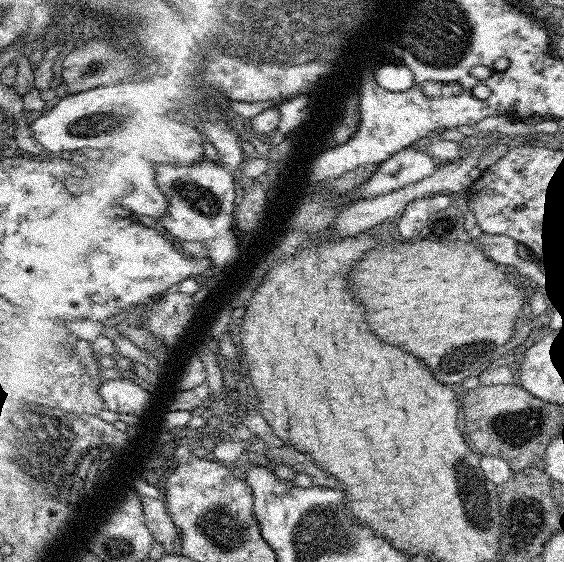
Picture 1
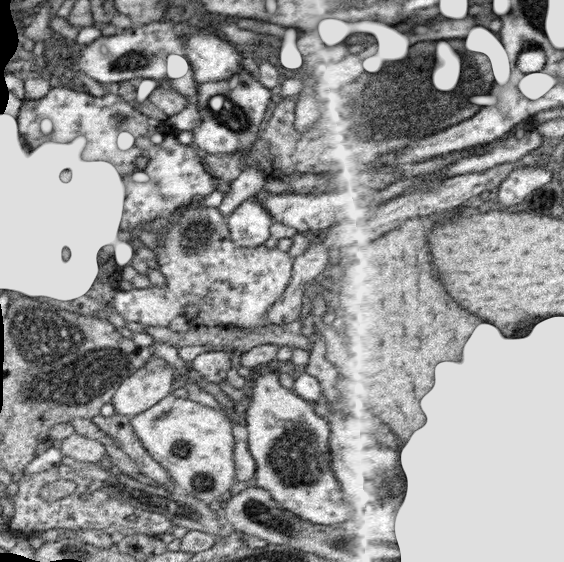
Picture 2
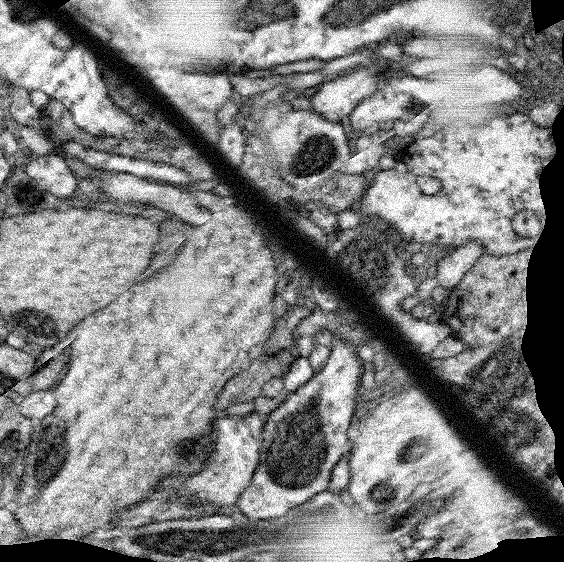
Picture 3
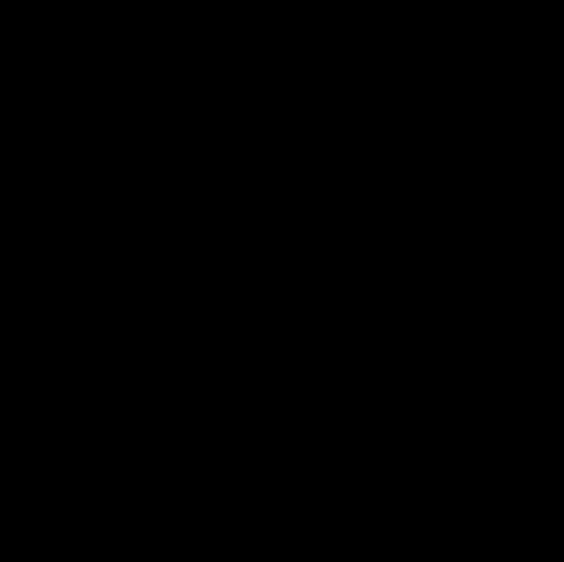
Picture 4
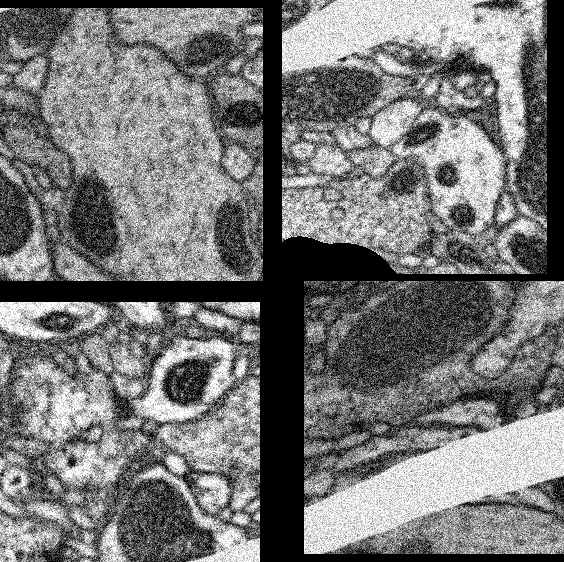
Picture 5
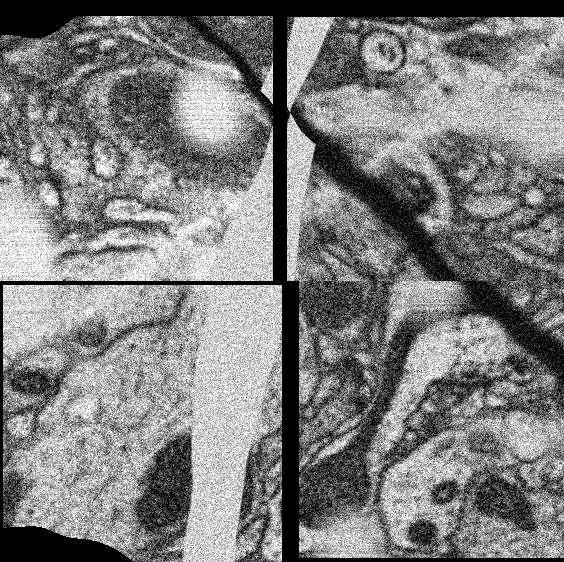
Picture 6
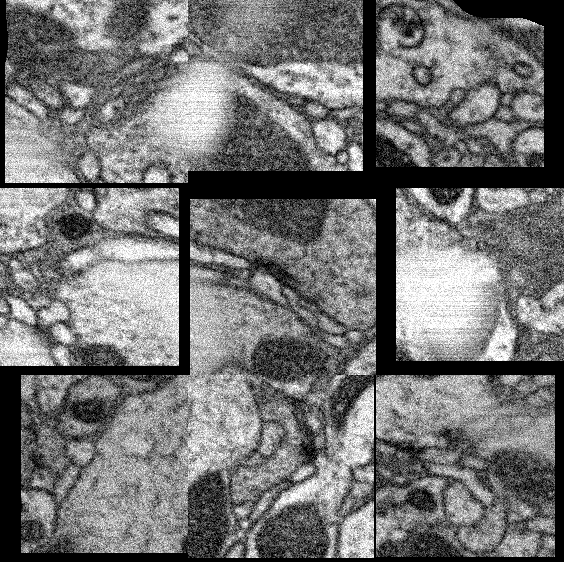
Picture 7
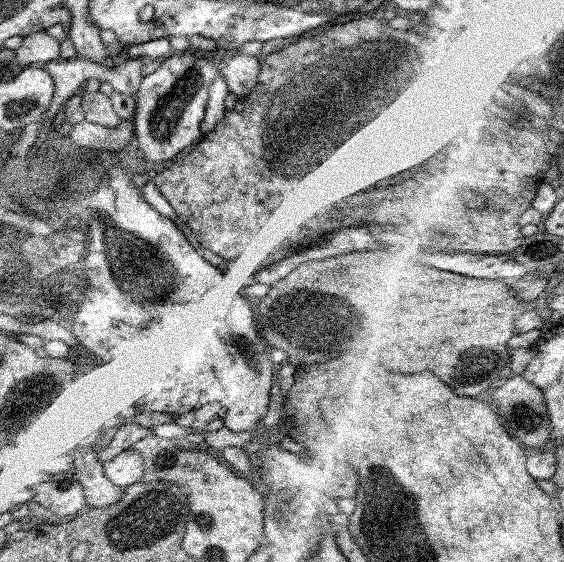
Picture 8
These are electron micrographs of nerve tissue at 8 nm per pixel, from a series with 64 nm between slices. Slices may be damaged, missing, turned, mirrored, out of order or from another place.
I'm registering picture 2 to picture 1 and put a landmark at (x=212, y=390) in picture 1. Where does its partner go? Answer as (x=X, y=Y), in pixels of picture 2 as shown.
(x=298, y=325)

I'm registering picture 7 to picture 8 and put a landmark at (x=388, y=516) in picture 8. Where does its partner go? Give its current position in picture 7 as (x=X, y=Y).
(x=200, y=516)

